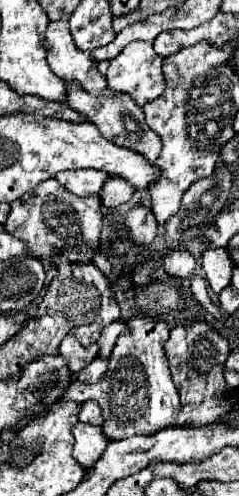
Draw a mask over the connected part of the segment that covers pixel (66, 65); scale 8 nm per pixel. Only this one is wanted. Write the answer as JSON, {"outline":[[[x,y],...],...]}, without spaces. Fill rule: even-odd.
{"outline":[[[52,21],[48,23],[46,37],[46,59],[50,69],[60,79],[76,79],[82,89],[90,95],[102,95],[106,89],[106,77],[98,73],[96,61],[92,61],[88,51],[80,51],[72,43],[72,35],[68,29],[68,21]]]}

